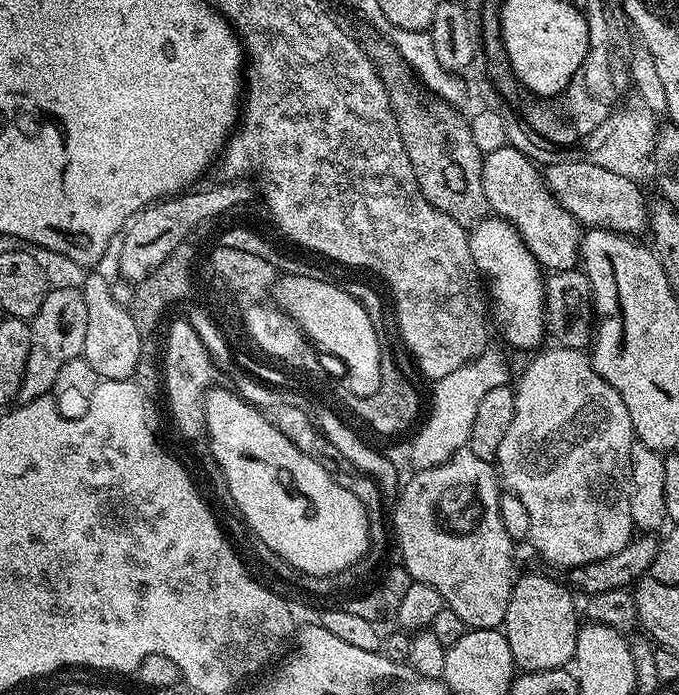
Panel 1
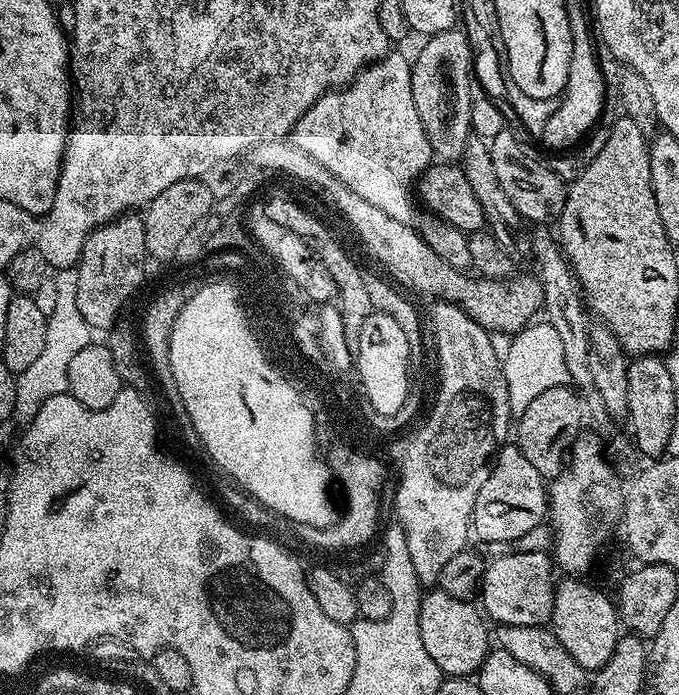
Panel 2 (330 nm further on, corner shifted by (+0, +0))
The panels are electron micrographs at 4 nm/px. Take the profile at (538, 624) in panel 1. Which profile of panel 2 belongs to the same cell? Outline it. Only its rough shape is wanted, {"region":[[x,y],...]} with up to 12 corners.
{"region":[[513,552],[485,567],[478,593],[487,619],[547,625],[554,560]]}

